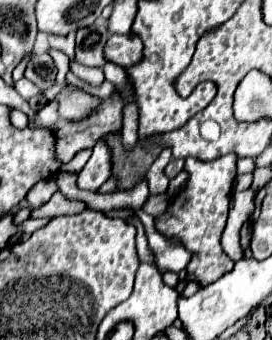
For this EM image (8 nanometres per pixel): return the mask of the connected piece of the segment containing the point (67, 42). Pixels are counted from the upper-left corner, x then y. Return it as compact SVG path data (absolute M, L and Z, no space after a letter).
M69 33L66 36L49 35L48 42L51 48L59 49L66 53L70 60L75 58L76 33Z

